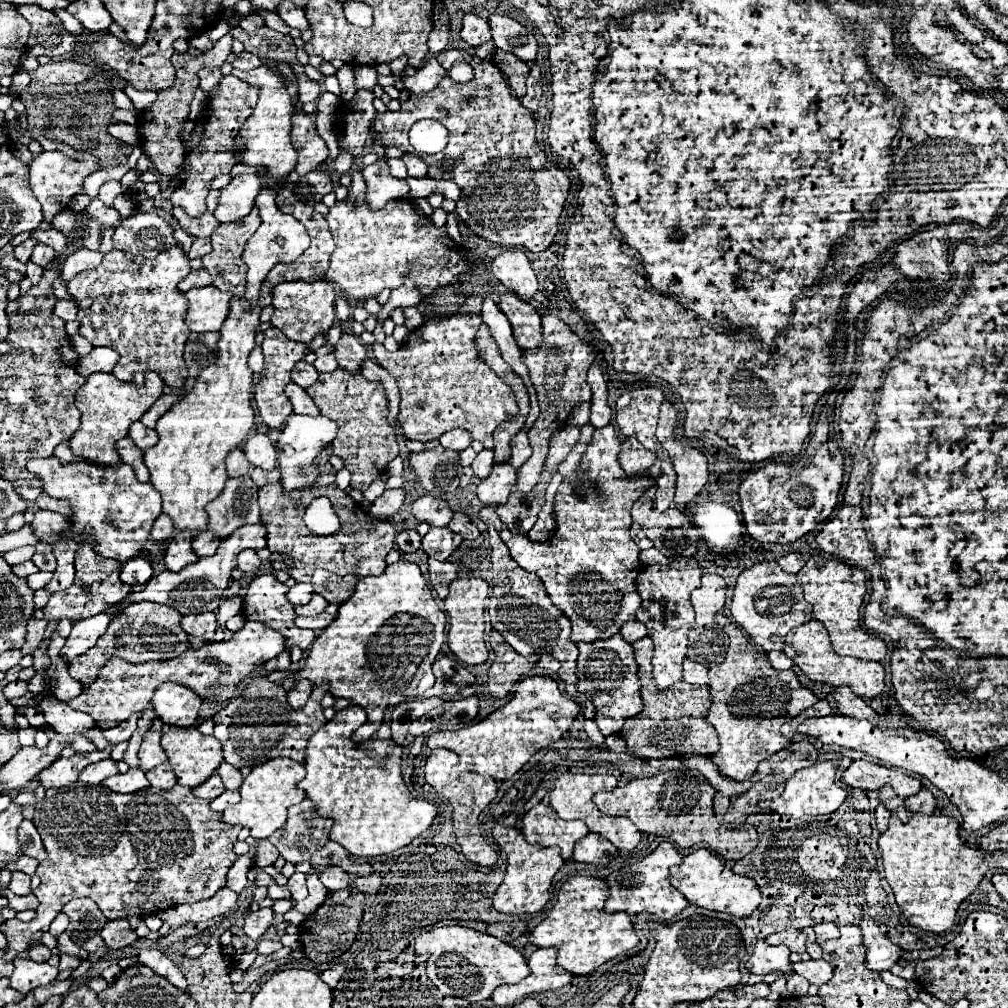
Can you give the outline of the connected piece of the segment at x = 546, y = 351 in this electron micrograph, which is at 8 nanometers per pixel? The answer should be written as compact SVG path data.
M554 315L542 317L542 329L544 329L544 337L540 347L534 347L532 351L522 353L522 361L526 363L530 371L530 379L536 387L538 403L540 403L540 415L536 423L532 425L532 429L528 431L528 439L534 453L520 469L516 469L516 475L518 475L516 489L522 493L530 493L534 485L540 481L540 473L548 455L548 441L552 433L556 433L562 427L562 423L566 423L566 417L570 415L574 405L590 401L592 397L592 391L586 383L586 371L596 359L596 349L590 343L582 341L564 321L560 321Z

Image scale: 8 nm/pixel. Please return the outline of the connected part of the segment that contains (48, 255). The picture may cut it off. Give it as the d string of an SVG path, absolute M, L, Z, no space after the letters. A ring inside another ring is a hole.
M38 243L34 247L34 251L32 251L32 257L30 257L30 261L36 263L36 265L40 265L40 267L48 267L54 259L56 259L54 257L54 249L48 247L48 245L44 245L44 243Z

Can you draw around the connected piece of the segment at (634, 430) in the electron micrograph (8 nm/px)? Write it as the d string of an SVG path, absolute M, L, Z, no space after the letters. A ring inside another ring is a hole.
M640 387L626 391L616 401L616 423L618 431L628 437L636 435L638 441L650 449L660 451L660 443L654 435L658 423L658 409L664 401L664 395L658 387Z

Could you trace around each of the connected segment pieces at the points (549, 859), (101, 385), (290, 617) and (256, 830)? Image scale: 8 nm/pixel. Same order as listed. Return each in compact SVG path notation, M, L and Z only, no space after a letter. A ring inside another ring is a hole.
M500 823L494 825L492 835L496 843L506 851L508 857L508 867L506 867L506 877L500 883L498 891L494 893L494 909L500 913L536 913L548 903L548 891L552 877L556 871L564 865L564 859L560 857L558 847L536 847L524 841L522 833L514 827L504 827Z
M92 373L86 383L76 391L76 407L82 411L82 419L80 419L80 427L76 429L76 433L72 435L70 439L70 449L76 457L80 459L86 459L86 461L92 461L96 465L106 465L106 467L116 467L120 465L120 457L118 457L118 451L116 451L116 441L126 437L128 433L128 427L140 419L154 401L158 401L158 397L162 395L162 379L156 375L156 373L146 373L146 379L144 379L144 385L138 387L136 383L128 383L128 381L120 381L118 377L114 377L112 373Z
M260 575L260 577L256 577L250 583L246 599L244 599L244 617L246 617L246 621L262 621L268 627L280 631L286 637L286 647L298 645L300 649L308 649L312 645L312 641L316 639L316 633L308 631L308 629L298 629L294 625L296 613L294 613L292 603L286 599L286 593L288 593L288 587L284 583L280 583L274 575Z
M270 759L268 763L262 763L262 765L256 765L246 777L244 777L244 783L240 787L240 803L228 807L222 815L222 821L224 823L230 823L230 825L242 825L242 827L248 827L250 829L250 835L254 839L266 839L270 837L276 829L280 829L284 823L286 823L286 811L290 805L294 803L300 803L306 795L302 789L296 787L296 783L300 779L304 779L306 775L306 769L302 763L298 761L292 761L292 759Z

